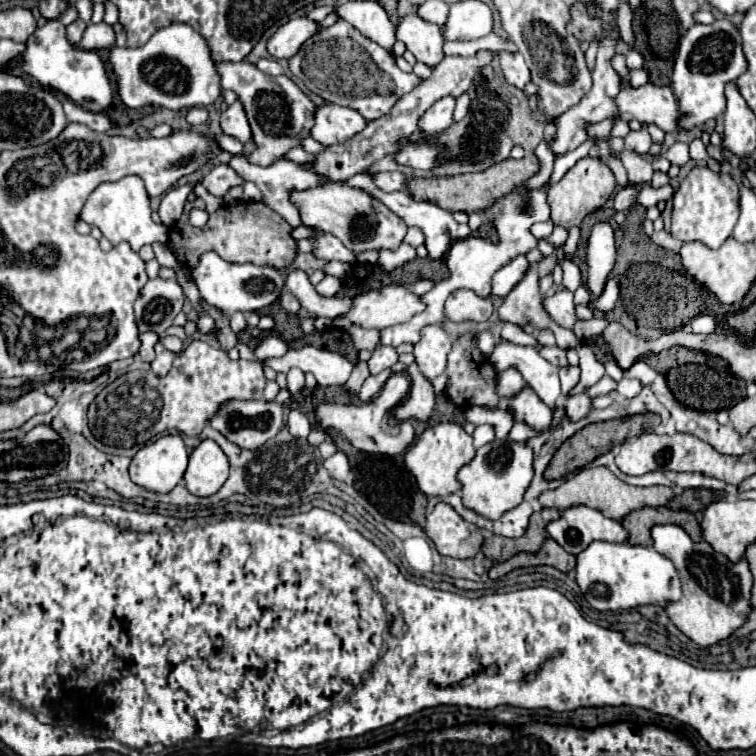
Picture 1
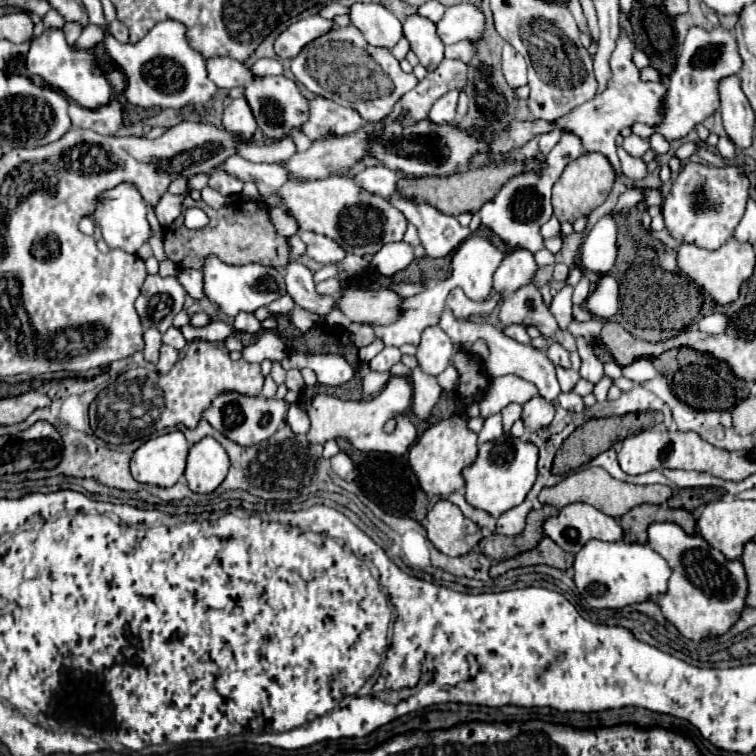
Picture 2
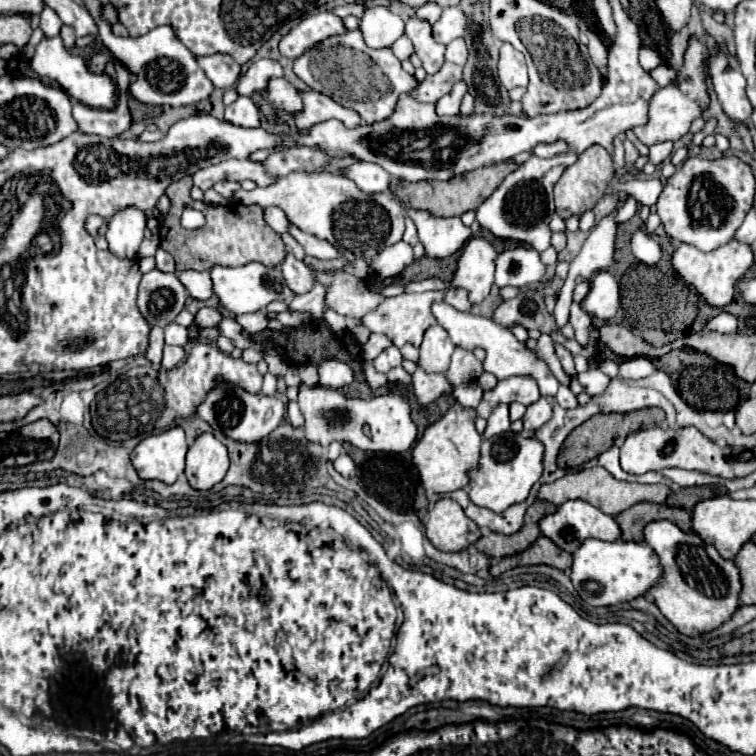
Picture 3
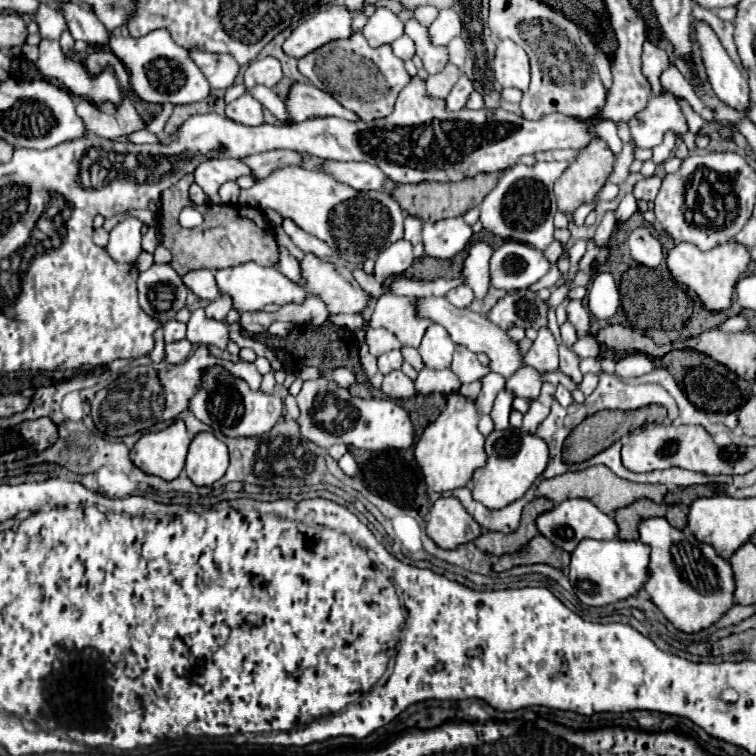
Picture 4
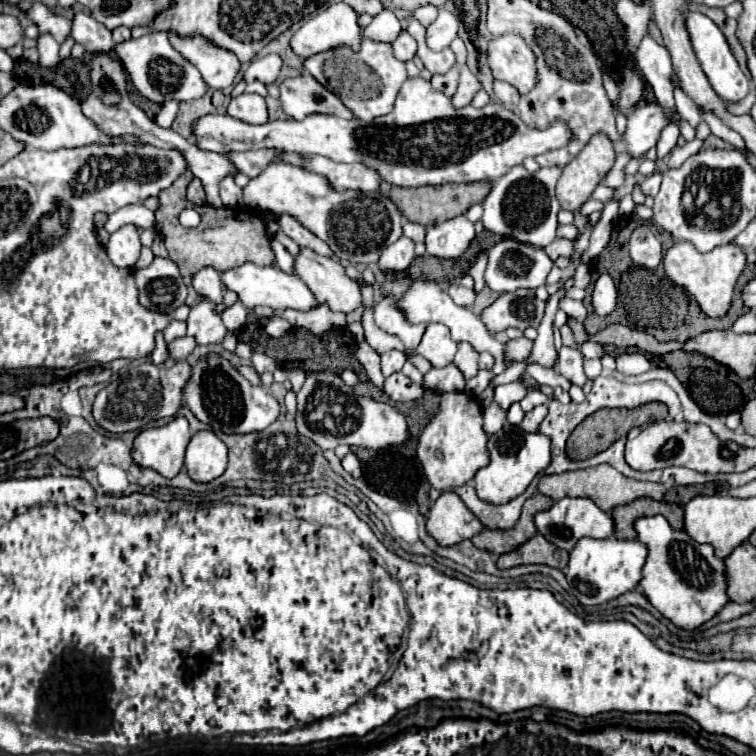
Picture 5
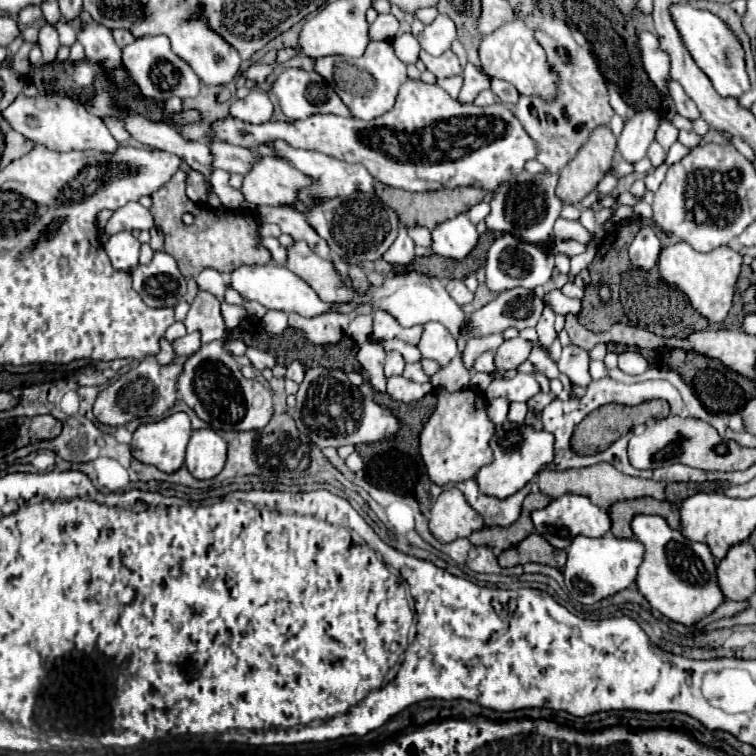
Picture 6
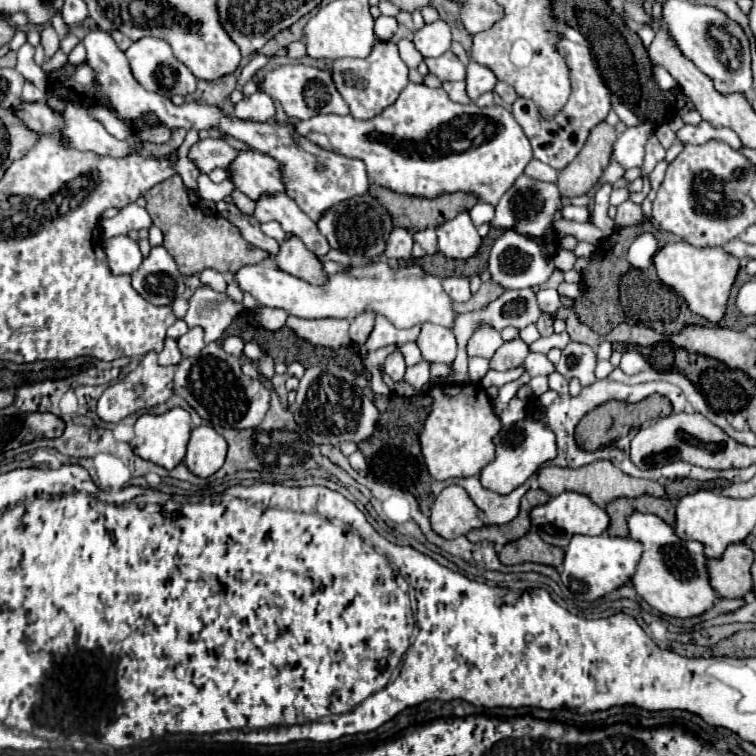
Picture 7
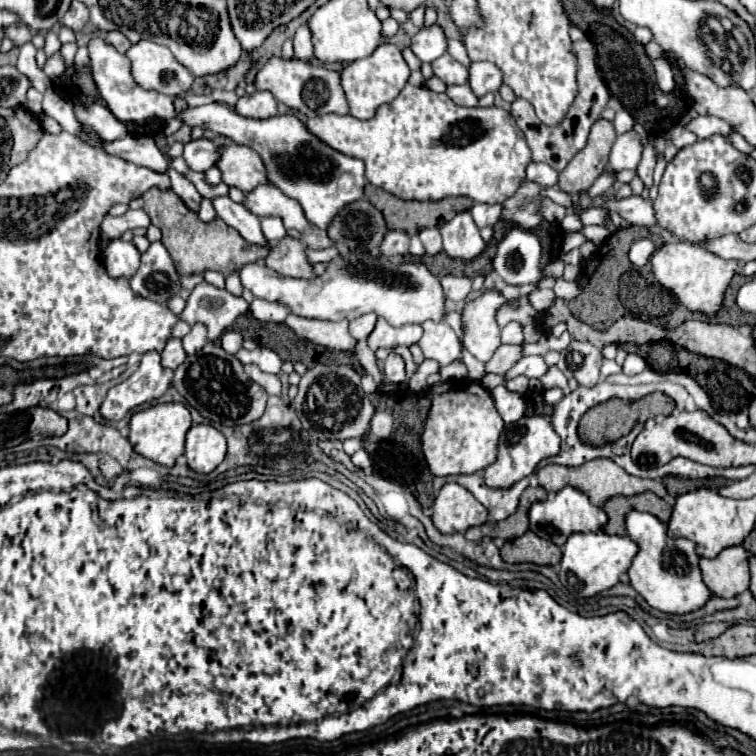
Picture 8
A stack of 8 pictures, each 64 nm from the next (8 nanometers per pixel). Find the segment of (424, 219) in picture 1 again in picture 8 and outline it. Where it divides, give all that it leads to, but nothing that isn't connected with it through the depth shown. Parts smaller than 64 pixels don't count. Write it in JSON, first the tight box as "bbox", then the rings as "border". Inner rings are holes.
{"bbox":[440,210,486,260],"border":[[[468,210],[456,214],[450,222],[446,222],[440,228],[440,234],[444,238],[444,252],[450,258],[472,260],[486,248],[486,242],[480,236],[480,228],[474,224]]]}

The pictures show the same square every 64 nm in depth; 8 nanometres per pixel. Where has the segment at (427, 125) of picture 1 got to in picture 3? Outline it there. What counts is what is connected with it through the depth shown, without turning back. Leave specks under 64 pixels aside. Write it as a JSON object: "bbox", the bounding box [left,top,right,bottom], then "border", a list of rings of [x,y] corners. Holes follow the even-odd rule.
{"bbox":[436,80,468,116],"border":[[[460,80],[458,84],[454,84],[454,88],[450,90],[450,94],[446,94],[442,100],[438,100],[436,114],[440,114],[440,116],[446,116],[446,114],[458,114],[458,112],[460,112],[462,98],[464,98],[466,92],[468,92],[468,86],[466,86],[464,80]]]}

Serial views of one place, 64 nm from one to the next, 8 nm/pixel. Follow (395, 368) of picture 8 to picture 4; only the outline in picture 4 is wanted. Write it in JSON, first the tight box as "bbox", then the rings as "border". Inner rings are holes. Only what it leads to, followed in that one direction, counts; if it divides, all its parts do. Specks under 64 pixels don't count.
{"bbox":[378,350,404,374],"border":[[[390,350],[378,358],[378,368],[382,374],[390,374],[390,372],[398,370],[402,366],[402,362],[404,362],[404,358],[402,358],[400,350]]]}

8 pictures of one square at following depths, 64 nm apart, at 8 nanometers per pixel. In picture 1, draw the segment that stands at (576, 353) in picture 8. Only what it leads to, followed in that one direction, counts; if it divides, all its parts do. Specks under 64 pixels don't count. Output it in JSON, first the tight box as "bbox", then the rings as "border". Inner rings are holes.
{"bbox":[540,346,566,366],"border":[[[550,346],[550,348],[540,348],[540,354],[548,360],[548,362],[560,362],[560,366],[566,366],[566,350],[558,348],[558,346]],[[564,362],[564,364],[562,364]]]}

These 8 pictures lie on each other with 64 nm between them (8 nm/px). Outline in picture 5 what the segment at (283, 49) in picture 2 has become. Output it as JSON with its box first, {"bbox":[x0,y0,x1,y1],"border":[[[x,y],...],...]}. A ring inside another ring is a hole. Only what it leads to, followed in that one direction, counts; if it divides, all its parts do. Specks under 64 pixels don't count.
{"bbox":[292,2,362,58],"border":[[[336,2],[336,4],[325,4],[320,6],[316,12],[305,16],[300,21],[300,28],[292,38],[292,50],[300,56],[300,58],[310,58],[318,52],[326,52],[330,48],[338,48],[338,46],[346,46],[354,52],[358,52],[360,42],[362,42],[362,26],[358,24],[360,14],[346,2]]]}

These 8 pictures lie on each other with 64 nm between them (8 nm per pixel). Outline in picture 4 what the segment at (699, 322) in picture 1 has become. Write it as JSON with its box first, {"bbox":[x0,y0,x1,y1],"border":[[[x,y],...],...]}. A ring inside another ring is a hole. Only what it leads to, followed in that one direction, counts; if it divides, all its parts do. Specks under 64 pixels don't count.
{"bbox":[720,314,750,332],"border":[[[738,314],[738,316],[734,316],[734,318],[728,318],[720,328],[722,328],[724,332],[744,332],[744,330],[750,328],[750,324],[748,324],[748,320],[746,320],[742,314]]]}

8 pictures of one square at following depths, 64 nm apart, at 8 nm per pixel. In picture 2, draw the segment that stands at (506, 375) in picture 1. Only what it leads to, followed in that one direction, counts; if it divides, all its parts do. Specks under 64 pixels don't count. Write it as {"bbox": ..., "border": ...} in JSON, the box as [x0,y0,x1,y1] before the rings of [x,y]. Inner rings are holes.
{"bbox":[478,374,538,418],"border":[[[508,374],[508,376],[494,378],[490,380],[490,386],[478,400],[480,416],[488,418],[500,412],[502,408],[506,408],[510,402],[526,404],[534,396],[538,396],[538,390],[534,388],[534,384],[530,384],[528,380],[522,380],[520,376]]]}

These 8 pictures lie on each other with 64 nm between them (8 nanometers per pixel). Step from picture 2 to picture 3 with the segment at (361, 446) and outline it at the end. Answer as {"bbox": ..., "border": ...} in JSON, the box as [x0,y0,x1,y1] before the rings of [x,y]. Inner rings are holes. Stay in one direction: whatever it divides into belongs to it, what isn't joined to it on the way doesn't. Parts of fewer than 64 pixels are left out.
{"bbox":[298,384,416,452],"border":[[[320,384],[300,386],[298,404],[304,416],[304,434],[310,442],[328,446],[330,442],[350,442],[352,446],[368,452],[406,452],[416,442],[416,426],[410,420],[410,406],[402,392],[390,390],[388,394],[370,400],[346,398],[340,390]]]}

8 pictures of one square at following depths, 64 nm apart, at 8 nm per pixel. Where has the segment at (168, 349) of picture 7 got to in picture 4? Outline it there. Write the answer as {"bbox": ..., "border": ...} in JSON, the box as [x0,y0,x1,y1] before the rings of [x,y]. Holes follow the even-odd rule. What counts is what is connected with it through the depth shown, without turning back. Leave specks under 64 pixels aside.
{"bbox":[150,330,164,364],"border":[[[156,330],[154,332],[154,338],[156,338],[156,346],[154,350],[150,352],[150,358],[154,364],[160,364],[164,360],[164,340],[162,340],[162,330]]]}

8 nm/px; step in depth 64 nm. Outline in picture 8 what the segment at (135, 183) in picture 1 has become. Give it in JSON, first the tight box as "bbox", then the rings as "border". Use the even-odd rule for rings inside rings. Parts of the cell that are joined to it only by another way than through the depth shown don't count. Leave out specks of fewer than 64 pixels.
{"bbox":[102,238,140,278],"border":[[[120,238],[112,240],[102,254],[102,262],[106,272],[112,278],[132,278],[132,274],[140,266],[140,252],[132,242],[124,242]]]}

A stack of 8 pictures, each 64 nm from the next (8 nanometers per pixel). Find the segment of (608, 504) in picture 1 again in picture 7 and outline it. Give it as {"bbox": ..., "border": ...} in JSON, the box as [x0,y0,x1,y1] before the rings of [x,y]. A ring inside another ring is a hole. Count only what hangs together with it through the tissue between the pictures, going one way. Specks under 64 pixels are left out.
{"bbox":[538,460,664,508],"border":[[[596,460],[594,464],[586,464],[582,468],[560,468],[560,466],[544,466],[538,470],[538,482],[540,488],[544,492],[548,492],[550,496],[558,496],[564,490],[572,490],[572,492],[580,492],[584,496],[588,496],[590,500],[594,500],[594,504],[598,504],[600,508],[606,508],[608,502],[626,496],[626,498],[636,498],[642,494],[650,494],[650,496],[664,496],[664,486],[660,482],[654,480],[642,480],[642,478],[632,478],[626,476],[620,468],[616,468],[610,460]]]}

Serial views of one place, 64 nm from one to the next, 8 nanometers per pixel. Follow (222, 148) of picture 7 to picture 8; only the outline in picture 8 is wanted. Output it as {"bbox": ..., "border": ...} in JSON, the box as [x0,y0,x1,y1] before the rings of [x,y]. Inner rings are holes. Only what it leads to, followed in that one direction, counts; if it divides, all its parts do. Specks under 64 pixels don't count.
{"bbox":[182,138,218,172],"border":[[[206,138],[190,140],[188,144],[184,144],[182,158],[192,170],[204,172],[204,170],[212,168],[214,162],[218,160],[218,144],[214,144],[212,140],[206,140]]]}

